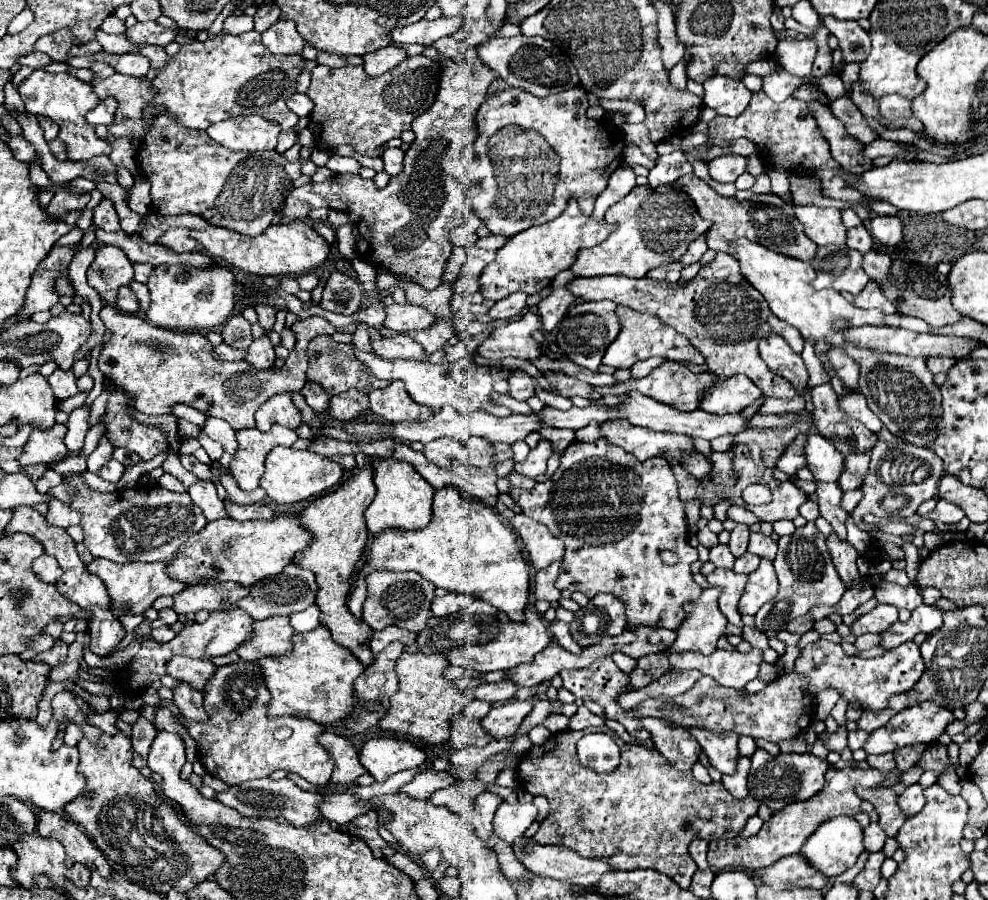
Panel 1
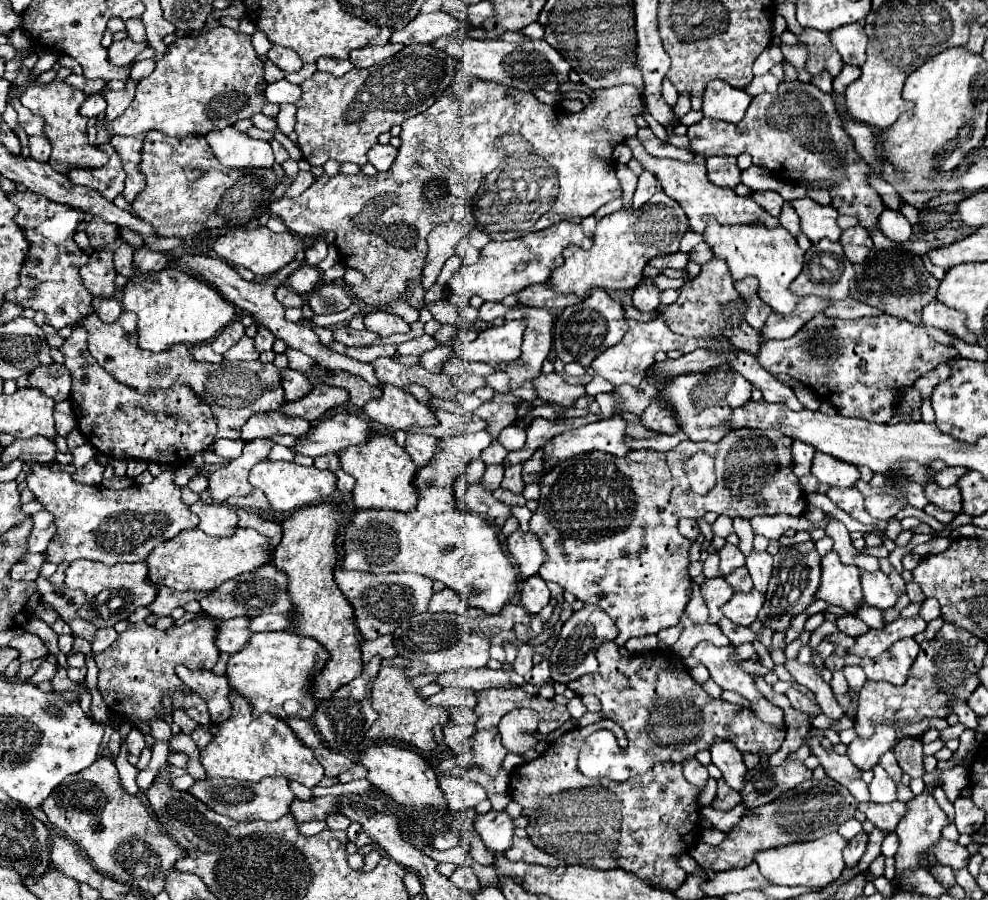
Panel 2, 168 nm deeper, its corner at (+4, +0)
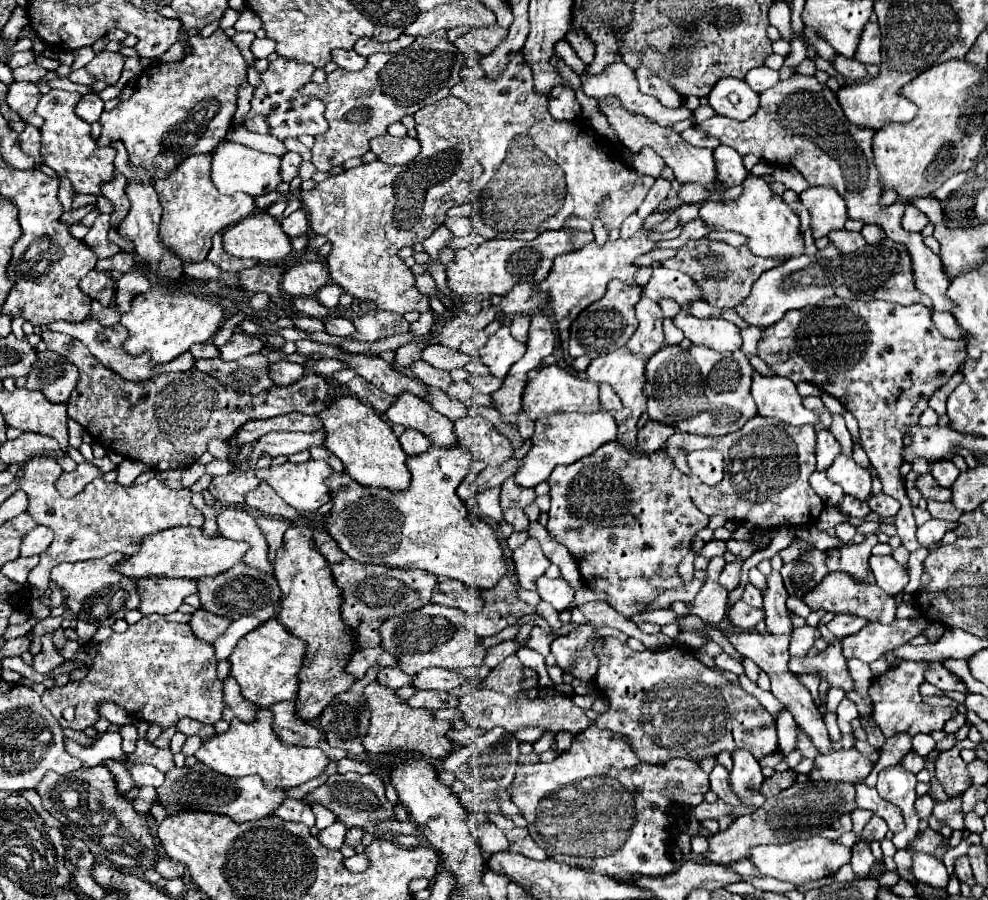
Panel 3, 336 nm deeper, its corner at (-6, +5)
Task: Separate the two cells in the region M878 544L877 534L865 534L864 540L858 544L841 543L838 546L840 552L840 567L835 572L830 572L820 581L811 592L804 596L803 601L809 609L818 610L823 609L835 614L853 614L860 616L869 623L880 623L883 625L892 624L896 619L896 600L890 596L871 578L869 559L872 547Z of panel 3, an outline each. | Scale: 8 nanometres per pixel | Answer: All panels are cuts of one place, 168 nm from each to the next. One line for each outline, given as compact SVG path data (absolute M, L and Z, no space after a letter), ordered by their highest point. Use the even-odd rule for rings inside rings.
M865 534L864 540L858 544L841 543L838 546L840 552L840 571L848 572L848 575L856 577L858 580L873 583L871 578L869 559L872 547L878 544L877 534Z
M840 569L826 574L820 584L804 596L803 601L809 609L816 611L821 608L835 614L853 614L869 620L869 623L887 625L892 624L896 619L897 603L893 596L881 590L874 582L858 580L856 577L848 575L848 572L841 572Z

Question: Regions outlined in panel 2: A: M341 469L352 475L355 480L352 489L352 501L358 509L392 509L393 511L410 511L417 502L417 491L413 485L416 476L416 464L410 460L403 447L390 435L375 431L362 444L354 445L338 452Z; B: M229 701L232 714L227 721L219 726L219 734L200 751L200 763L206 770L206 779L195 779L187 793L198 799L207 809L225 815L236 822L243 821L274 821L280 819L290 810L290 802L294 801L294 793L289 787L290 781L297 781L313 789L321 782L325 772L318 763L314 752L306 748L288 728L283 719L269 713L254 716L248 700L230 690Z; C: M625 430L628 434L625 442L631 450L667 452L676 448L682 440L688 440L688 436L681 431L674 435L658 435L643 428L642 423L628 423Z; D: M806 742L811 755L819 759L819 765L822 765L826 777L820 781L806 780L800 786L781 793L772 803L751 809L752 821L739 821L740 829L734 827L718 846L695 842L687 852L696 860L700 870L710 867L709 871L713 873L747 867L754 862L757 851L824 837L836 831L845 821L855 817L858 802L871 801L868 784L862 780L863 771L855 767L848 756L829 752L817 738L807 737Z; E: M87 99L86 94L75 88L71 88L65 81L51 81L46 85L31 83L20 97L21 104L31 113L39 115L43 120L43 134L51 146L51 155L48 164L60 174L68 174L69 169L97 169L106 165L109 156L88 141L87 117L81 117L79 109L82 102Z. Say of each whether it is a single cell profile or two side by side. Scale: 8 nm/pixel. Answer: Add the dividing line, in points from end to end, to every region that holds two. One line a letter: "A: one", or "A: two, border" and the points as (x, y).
A: one
B: two, border (208, 777), (231, 777), (256, 783), (266, 776), (281, 776), (289, 781)
C: two, border (628, 435), (638, 438), (657, 436)
D: two, border (826, 776), (833, 778), (841, 784), (857, 802)
E: one

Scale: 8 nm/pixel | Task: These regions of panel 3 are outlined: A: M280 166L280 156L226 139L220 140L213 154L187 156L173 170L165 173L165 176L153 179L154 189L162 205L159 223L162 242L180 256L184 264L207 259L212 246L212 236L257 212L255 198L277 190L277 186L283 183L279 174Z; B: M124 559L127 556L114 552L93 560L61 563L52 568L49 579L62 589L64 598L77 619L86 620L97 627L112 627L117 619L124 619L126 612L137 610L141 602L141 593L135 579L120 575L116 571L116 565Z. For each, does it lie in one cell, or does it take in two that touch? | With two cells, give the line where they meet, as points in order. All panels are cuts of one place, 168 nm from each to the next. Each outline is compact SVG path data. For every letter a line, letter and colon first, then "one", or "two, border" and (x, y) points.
A: two, border (212, 154), (210, 177), (215, 188), (225, 195), (243, 192), (254, 198)
B: one

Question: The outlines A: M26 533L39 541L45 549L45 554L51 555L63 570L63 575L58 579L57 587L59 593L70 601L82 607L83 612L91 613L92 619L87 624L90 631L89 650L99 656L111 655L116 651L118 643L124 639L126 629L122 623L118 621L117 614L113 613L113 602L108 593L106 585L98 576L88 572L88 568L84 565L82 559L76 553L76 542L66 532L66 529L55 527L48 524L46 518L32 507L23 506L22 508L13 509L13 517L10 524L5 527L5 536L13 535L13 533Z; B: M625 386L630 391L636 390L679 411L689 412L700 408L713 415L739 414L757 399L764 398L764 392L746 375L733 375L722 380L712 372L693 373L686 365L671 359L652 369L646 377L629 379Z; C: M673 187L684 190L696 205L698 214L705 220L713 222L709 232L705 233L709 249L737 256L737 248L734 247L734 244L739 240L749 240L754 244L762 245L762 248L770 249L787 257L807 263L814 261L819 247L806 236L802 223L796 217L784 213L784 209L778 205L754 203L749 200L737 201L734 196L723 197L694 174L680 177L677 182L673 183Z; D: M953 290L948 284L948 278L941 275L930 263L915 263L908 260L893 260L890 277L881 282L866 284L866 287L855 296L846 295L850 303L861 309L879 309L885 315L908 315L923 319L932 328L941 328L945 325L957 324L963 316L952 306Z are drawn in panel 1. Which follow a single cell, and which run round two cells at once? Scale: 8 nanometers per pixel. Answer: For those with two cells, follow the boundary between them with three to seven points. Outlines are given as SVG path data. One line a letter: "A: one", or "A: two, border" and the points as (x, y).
A: one
B: two, border (719, 378), (701, 397), (699, 407)
C: one
D: two, border (878, 283), (883, 294), (895, 307), (897, 313)

